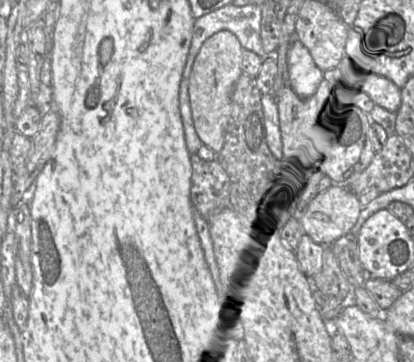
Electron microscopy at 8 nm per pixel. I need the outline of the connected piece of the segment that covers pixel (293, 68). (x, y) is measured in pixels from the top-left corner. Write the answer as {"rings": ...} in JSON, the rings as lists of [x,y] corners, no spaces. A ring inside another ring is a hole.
{"rings":[[[299,40],[288,51],[290,86],[302,99],[313,99],[326,83],[326,75],[316,65],[311,53]]]}

